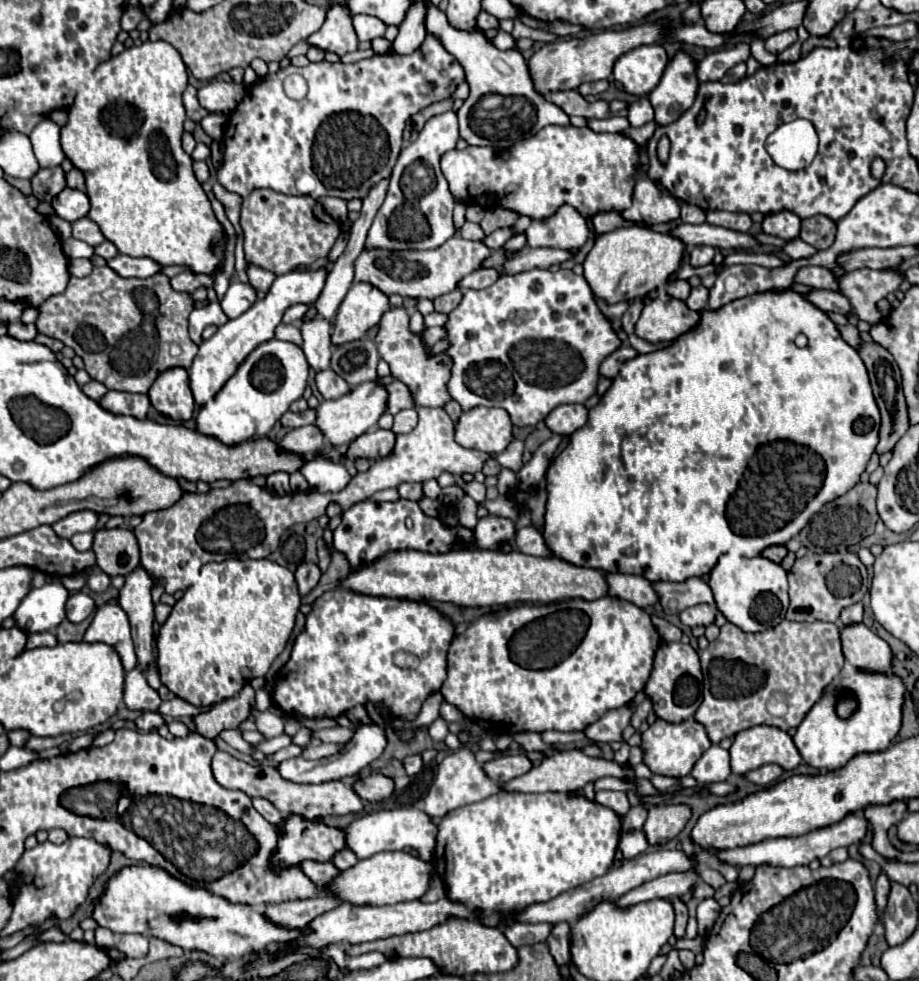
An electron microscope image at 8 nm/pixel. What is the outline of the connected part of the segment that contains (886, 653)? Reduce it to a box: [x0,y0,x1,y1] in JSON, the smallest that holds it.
[840,624,894,674]

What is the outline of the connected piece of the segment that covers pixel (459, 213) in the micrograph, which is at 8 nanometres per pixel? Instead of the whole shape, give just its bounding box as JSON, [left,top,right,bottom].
[453,200,468,231]

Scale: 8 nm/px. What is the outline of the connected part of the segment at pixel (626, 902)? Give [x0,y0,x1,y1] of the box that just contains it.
[614,874,700,908]

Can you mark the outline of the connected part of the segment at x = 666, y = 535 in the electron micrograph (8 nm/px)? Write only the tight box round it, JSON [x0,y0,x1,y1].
[544,292,880,582]

